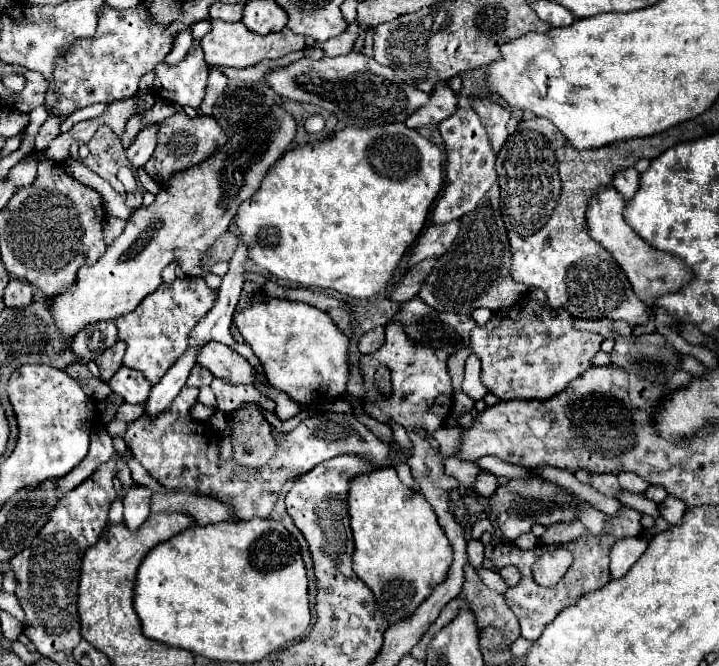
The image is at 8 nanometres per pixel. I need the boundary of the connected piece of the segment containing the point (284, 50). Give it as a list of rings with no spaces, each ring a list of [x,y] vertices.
[[[211,20],[211,32],[203,36],[201,40],[201,48],[205,52],[205,62],[209,66],[219,64],[219,66],[233,66],[233,68],[247,68],[247,66],[255,66],[261,60],[275,60],[281,58],[289,52],[297,52],[305,48],[305,38],[293,34],[289,28],[283,28],[281,32],[275,34],[255,34],[251,30],[245,28],[243,22],[223,22],[223,20]]]

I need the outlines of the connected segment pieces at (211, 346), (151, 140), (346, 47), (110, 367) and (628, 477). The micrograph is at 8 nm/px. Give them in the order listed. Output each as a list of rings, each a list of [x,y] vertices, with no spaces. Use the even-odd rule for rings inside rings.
[[[205,342],[205,344],[201,344],[199,350],[197,350],[197,360],[195,362],[197,362],[197,366],[207,368],[213,376],[225,378],[225,380],[229,380],[233,384],[249,384],[251,382],[249,376],[253,376],[251,364],[243,356],[239,356],[237,352],[233,352],[229,346],[221,344],[221,342]]]
[[[157,122],[147,124],[139,130],[135,140],[127,146],[127,158],[133,164],[133,168],[141,168],[151,158],[155,146],[157,146],[157,132],[159,132]]]
[[[349,24],[343,34],[333,36],[327,42],[315,42],[313,46],[321,48],[327,56],[341,56],[341,54],[347,54],[353,49],[359,34],[361,34],[361,28],[357,24]]]
[[[121,340],[115,342],[113,348],[105,350],[99,358],[97,358],[97,366],[101,370],[101,378],[103,376],[113,376],[113,372],[121,366],[121,360],[123,360],[123,352],[125,352],[125,344]]]
[[[620,472],[617,478],[621,488],[632,493],[642,493],[650,485],[647,481],[630,472]]]

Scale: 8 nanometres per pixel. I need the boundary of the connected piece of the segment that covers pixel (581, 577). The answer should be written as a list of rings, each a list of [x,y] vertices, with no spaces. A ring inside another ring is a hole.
[[[621,508],[619,516],[609,518],[605,524],[605,531],[601,536],[593,536],[593,534],[585,534],[581,540],[573,540],[569,544],[565,544],[565,548],[573,554],[573,564],[567,570],[567,573],[561,582],[558,582],[551,588],[541,588],[535,584],[533,574],[531,574],[531,566],[533,562],[543,554],[543,546],[537,546],[533,550],[519,550],[513,544],[497,544],[495,546],[495,554],[493,554],[493,564],[495,566],[517,566],[521,572],[521,584],[517,584],[515,588],[509,588],[505,592],[505,600],[509,604],[509,608],[515,612],[515,616],[519,618],[521,624],[521,636],[527,640],[537,640],[543,632],[543,628],[565,608],[577,604],[577,600],[581,596],[585,596],[585,592],[589,594],[591,590],[599,590],[609,582],[609,550],[613,548],[615,540],[624,536],[639,536],[643,532],[643,526],[639,524],[641,514],[633,508]]]

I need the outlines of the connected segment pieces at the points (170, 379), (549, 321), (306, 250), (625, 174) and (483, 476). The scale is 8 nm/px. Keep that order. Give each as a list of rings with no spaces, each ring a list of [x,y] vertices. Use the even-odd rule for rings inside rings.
[[[189,348],[189,352],[183,356],[183,360],[177,360],[177,364],[173,364],[173,368],[169,368],[169,372],[161,378],[161,382],[151,388],[151,396],[145,404],[145,416],[149,416],[149,418],[159,416],[173,402],[173,398],[185,386],[185,380],[193,366],[195,366],[193,348]]]
[[[525,296],[519,304],[493,312],[491,320],[483,326],[475,326],[471,332],[471,350],[481,360],[481,382],[483,386],[495,394],[499,400],[511,398],[527,398],[527,400],[547,400],[561,392],[573,378],[581,376],[589,368],[593,368],[591,358],[601,350],[603,338],[595,332],[583,332],[575,326],[575,316],[571,316],[565,308],[551,308],[547,302],[533,300]]]
[[[385,124],[385,126],[373,126],[373,128],[345,128],[337,132],[333,138],[297,146],[291,152],[287,152],[263,178],[261,188],[257,194],[253,194],[249,200],[245,200],[235,216],[235,226],[239,228],[239,234],[245,238],[245,242],[251,246],[249,258],[261,266],[263,270],[271,272],[277,278],[297,282],[301,286],[315,286],[315,288],[331,288],[341,294],[347,294],[351,298],[371,298],[383,290],[387,290],[387,284],[395,284],[399,280],[399,268],[401,260],[409,252],[409,248],[415,244],[419,234],[423,232],[431,206],[435,198],[439,196],[441,188],[445,186],[445,150],[431,140],[423,138],[417,130],[409,130],[405,124]]]
[[[627,168],[627,170],[621,170],[615,180],[613,180],[613,186],[615,190],[623,196],[623,200],[631,200],[635,196],[635,192],[639,190],[639,174],[635,168]]]
[[[481,470],[481,472],[477,474],[477,478],[475,478],[475,490],[477,490],[481,496],[491,496],[497,486],[499,486],[499,484],[497,484],[497,478],[495,478],[491,472]]]

